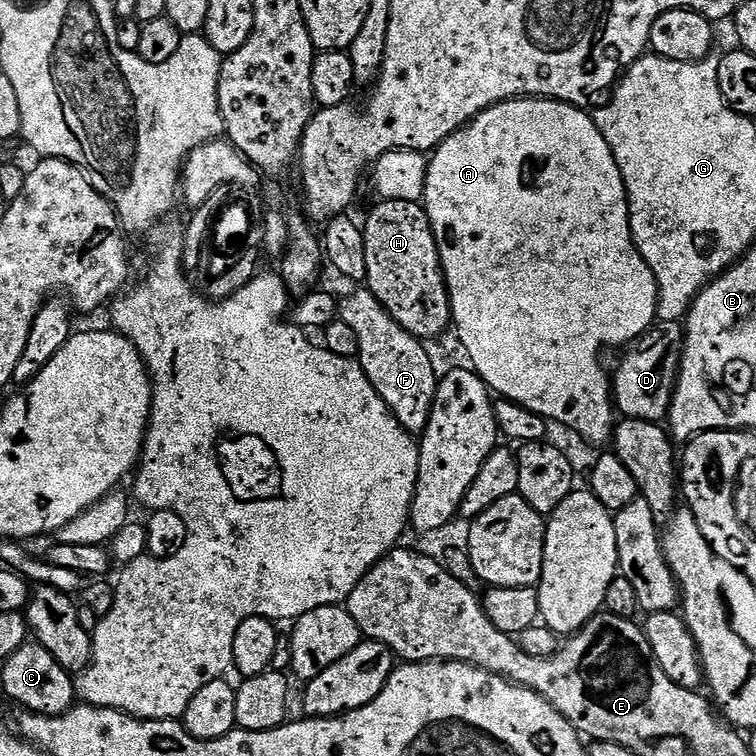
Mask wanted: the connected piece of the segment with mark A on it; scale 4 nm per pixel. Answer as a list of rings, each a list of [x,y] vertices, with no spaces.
[[[517,98],[515,100],[503,100],[502,103],[487,108],[486,111],[476,115],[475,120],[469,120],[464,127],[459,128],[453,136],[446,138],[431,153],[428,161],[428,173],[426,174],[426,190],[424,191],[424,199],[422,201],[426,214],[430,218],[430,226],[432,233],[436,239],[436,245],[440,251],[440,265],[444,268],[444,280],[448,283],[448,297],[452,303],[452,324],[454,332],[460,335],[460,344],[468,351],[471,367],[482,377],[484,383],[497,397],[503,398],[505,401],[512,401],[520,404],[528,411],[532,411],[536,415],[544,417],[548,422],[557,420],[560,424],[565,424],[572,432],[577,432],[584,440],[589,440],[592,444],[604,444],[613,439],[614,436],[614,419],[612,420],[612,412],[614,416],[614,388],[610,383],[610,376],[604,373],[604,368],[600,365],[600,351],[603,348],[612,348],[615,344],[628,344],[631,340],[639,341],[657,323],[656,303],[658,302],[658,294],[660,291],[656,288],[656,279],[650,270],[650,266],[642,258],[642,254],[636,249],[636,243],[632,237],[632,227],[630,226],[630,218],[628,217],[628,195],[626,194],[626,186],[622,174],[618,170],[618,162],[614,158],[614,154],[610,150],[610,146],[606,142],[606,138],[602,138],[602,134],[598,130],[595,119],[591,115],[584,113],[583,107],[575,104],[562,104],[559,100],[545,100],[543,98]]]

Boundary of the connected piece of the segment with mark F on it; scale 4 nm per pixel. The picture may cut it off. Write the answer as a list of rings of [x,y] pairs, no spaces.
[[[360,286],[356,290],[339,301],[338,318],[357,332],[360,365],[382,402],[386,402],[406,431],[422,434],[432,413],[438,383],[432,356],[424,349],[427,348],[425,341],[406,331],[367,287]]]

